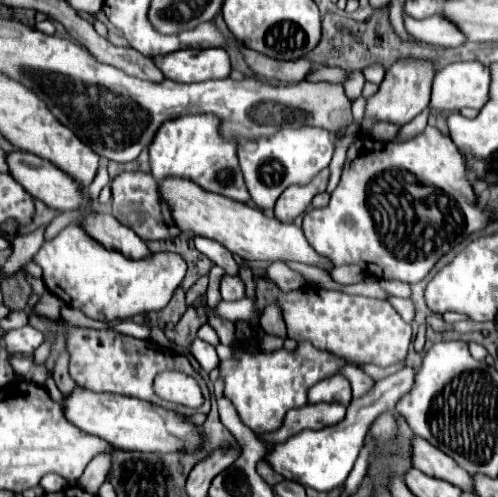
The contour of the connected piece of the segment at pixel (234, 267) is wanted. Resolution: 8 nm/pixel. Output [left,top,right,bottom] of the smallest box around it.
[194,237,238,275]

